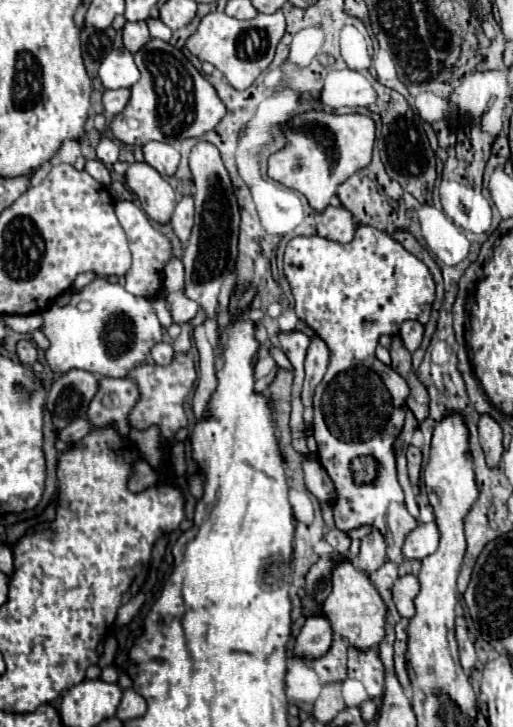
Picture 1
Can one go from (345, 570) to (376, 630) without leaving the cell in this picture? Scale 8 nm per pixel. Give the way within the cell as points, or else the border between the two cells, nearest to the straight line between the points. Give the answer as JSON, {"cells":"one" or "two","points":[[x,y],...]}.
{"cells":"one","points":[[347,613]]}

